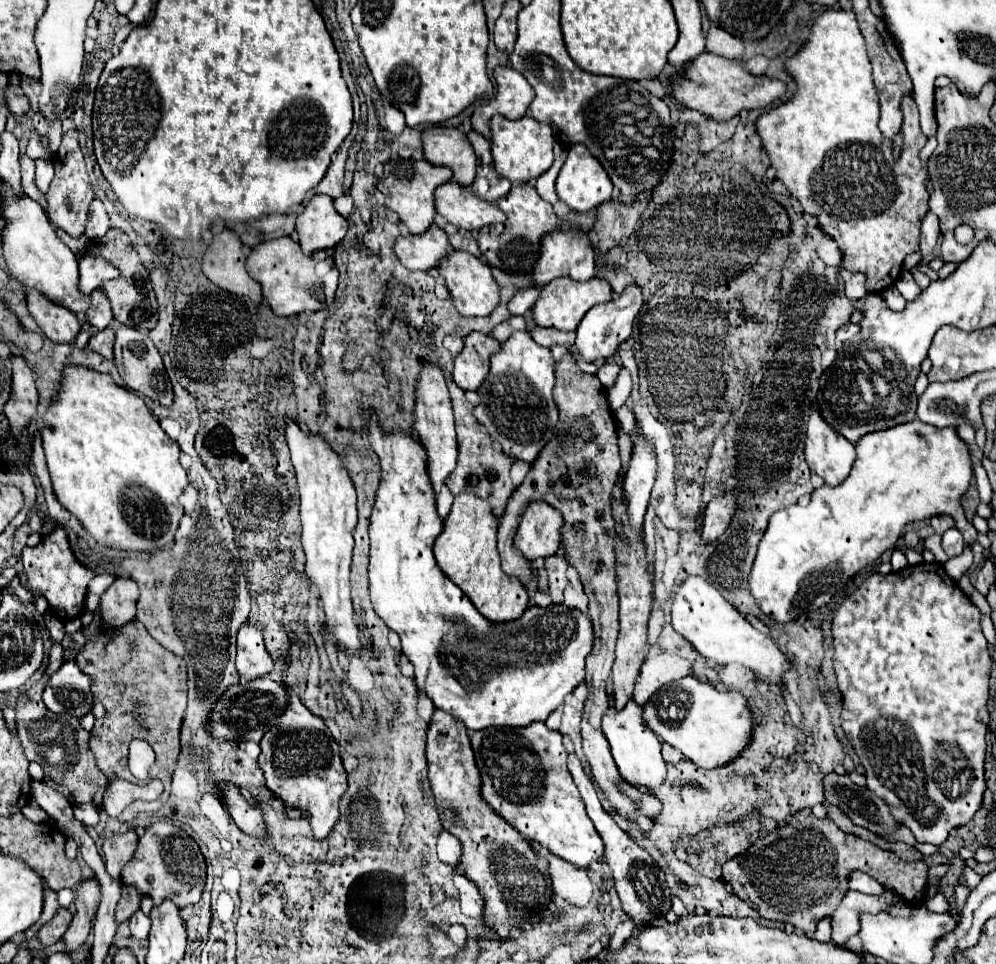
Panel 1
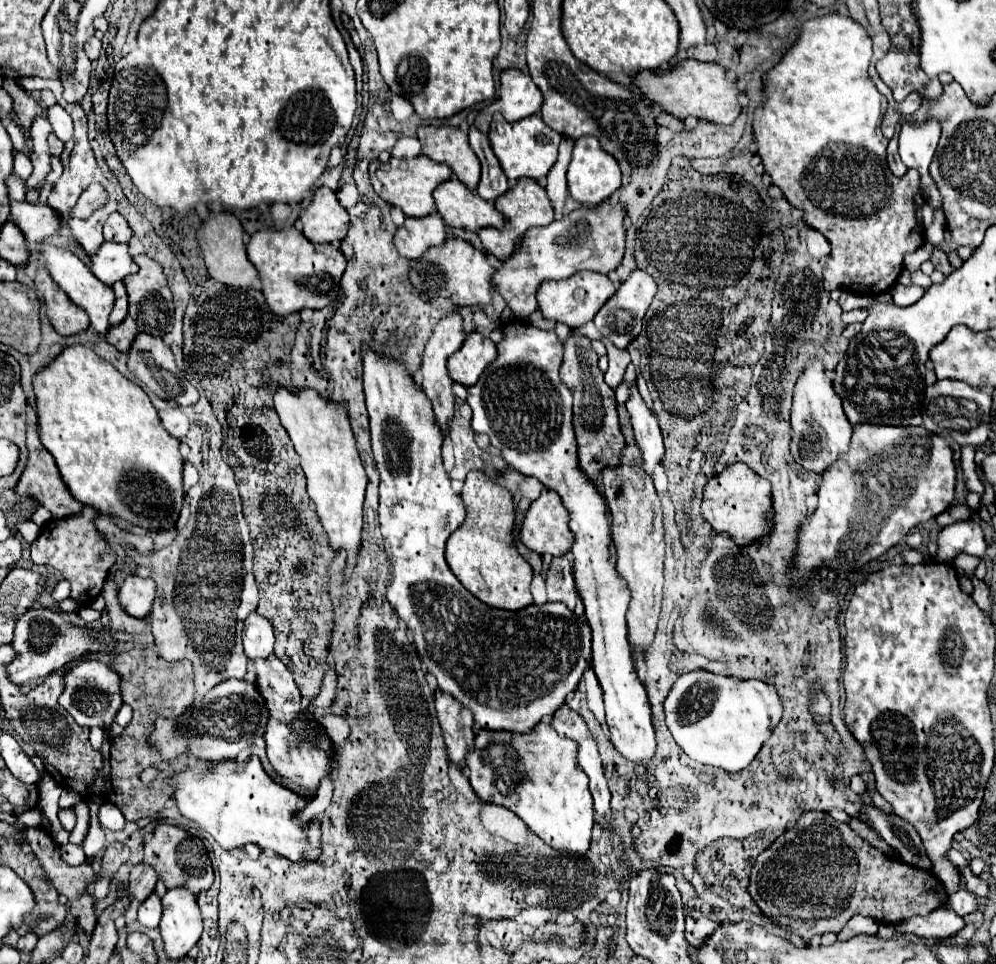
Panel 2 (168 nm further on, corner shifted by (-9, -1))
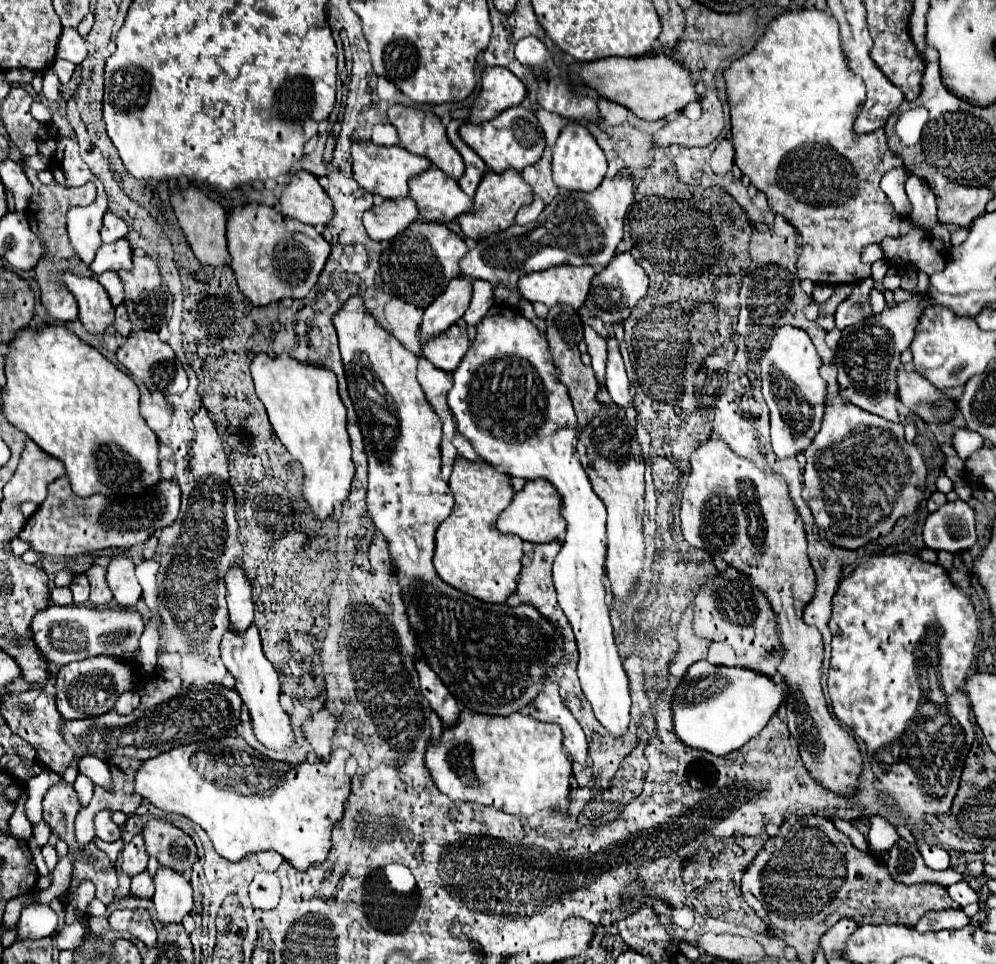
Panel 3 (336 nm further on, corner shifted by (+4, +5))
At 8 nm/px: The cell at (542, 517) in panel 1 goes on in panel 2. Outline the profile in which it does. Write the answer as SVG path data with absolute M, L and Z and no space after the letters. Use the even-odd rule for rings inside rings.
M551 489L531 503L525 513L519 539L539 555L563 555L571 549L575 535L569 531L569 515L559 495Z

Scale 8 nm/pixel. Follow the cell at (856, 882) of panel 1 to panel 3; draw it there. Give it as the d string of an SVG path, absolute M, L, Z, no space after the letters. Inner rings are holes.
M930 911L926 913L918 925L916 925L916 931L924 933L924 931L940 931L940 929L946 929L946 927L966 927L970 924L970 919L962 913L962 911Z

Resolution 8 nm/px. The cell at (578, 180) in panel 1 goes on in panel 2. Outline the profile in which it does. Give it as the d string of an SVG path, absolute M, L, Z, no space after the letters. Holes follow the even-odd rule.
M585 135L575 141L573 157L567 169L567 187L569 187L569 195L585 207L595 207L603 203L621 187L621 171L615 157L607 155L595 137Z

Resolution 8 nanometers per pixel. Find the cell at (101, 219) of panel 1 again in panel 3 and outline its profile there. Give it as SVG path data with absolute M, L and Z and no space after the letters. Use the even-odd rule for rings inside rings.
M108 211L108 213L104 215L104 223L102 223L100 233L102 233L102 241L104 241L104 243L112 243L112 241L116 241L116 239L120 239L120 237L126 237L128 227L126 227L126 223L124 223L120 217L116 217L114 213Z

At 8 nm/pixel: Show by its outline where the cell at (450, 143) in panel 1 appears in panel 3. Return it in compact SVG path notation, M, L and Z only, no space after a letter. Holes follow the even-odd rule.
M392 105L388 109L388 117L390 117L390 123L398 129L400 145L406 151L410 151L414 155L428 157L436 167L440 167L448 177L454 177L456 181L462 177L462 173L464 173L464 161L462 161L460 153L450 145L448 137L446 137L446 127L442 125L442 121L434 113L418 111L418 109L404 107L404 105Z

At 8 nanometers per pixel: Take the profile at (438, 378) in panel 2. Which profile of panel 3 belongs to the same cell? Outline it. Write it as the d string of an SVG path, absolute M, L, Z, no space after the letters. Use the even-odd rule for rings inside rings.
M456 277L454 281L450 281L446 293L442 293L442 297L438 297L438 301L428 305L424 311L424 319L420 325L420 345L454 325L464 315L470 303L470 295L472 285L464 277Z

